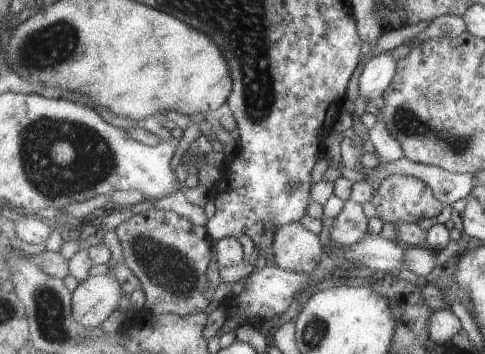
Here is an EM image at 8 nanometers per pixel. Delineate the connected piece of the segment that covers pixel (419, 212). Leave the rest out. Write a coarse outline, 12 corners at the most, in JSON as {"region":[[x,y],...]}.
{"region":[[393,174],[372,202],[383,223],[417,223],[445,204],[422,179]]}

